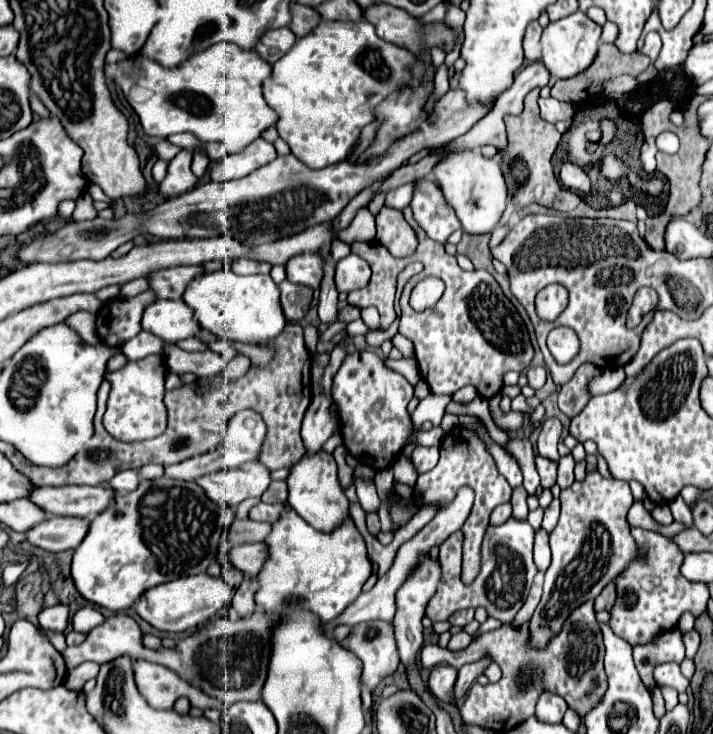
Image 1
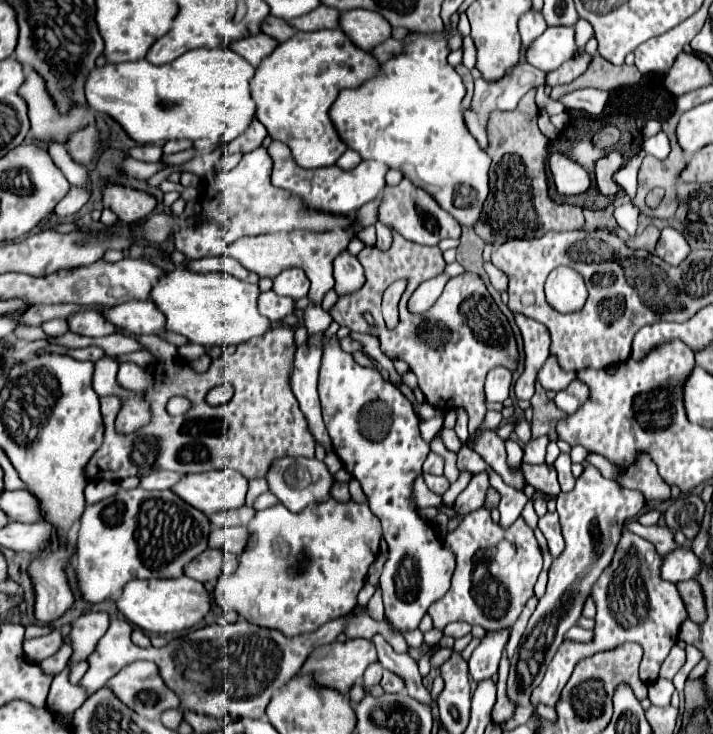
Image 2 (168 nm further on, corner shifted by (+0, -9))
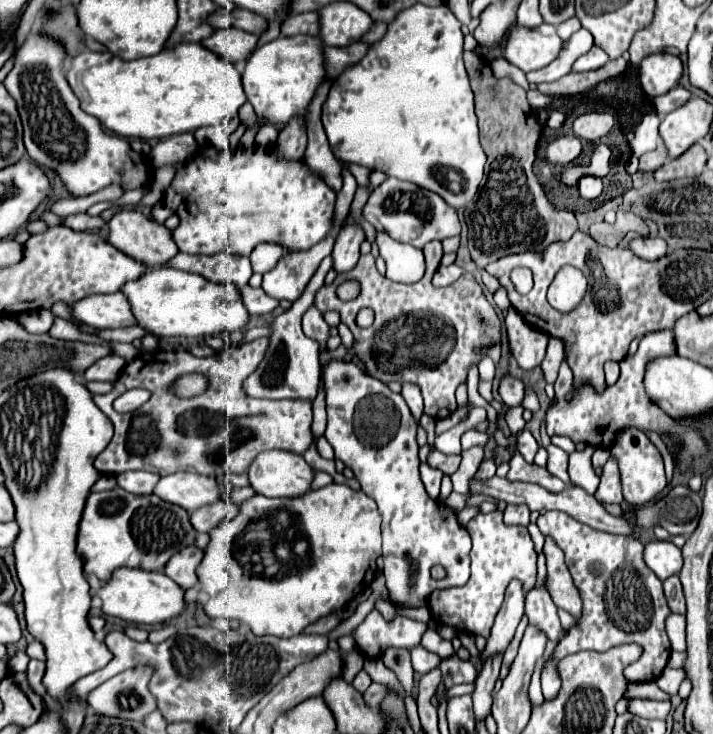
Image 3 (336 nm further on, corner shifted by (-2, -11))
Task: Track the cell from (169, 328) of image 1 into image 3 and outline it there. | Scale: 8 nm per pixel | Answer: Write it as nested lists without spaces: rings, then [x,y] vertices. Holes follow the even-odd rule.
[[[123,293],[89,295],[73,303],[71,309],[75,319],[97,329],[119,329],[137,325],[137,319],[131,311],[131,303],[127,303]]]

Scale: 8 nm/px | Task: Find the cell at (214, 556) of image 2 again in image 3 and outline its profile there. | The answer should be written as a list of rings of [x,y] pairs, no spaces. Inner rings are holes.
[[[191,545],[169,559],[165,573],[171,579],[175,579],[175,583],[179,583],[183,589],[189,589],[189,587],[197,585],[197,581],[199,581],[197,567],[201,561],[203,561],[203,549]]]

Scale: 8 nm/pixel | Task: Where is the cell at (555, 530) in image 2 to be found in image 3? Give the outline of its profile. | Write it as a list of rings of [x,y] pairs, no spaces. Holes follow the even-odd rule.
[[[545,511],[537,519],[537,527],[545,537],[551,537],[559,549],[563,549],[565,563],[583,599],[583,615],[577,627],[567,631],[567,637],[559,641],[559,645],[541,669],[541,685],[545,699],[551,701],[559,693],[559,659],[587,649],[607,651],[621,643],[643,645],[641,661],[631,663],[625,669],[625,677],[631,683],[655,681],[665,669],[671,653],[671,643],[665,631],[665,619],[671,615],[671,609],[667,607],[663,595],[663,583],[647,567],[647,563],[643,563],[643,543],[633,537],[611,535],[591,529],[571,519],[569,515],[563,515],[561,511]]]

